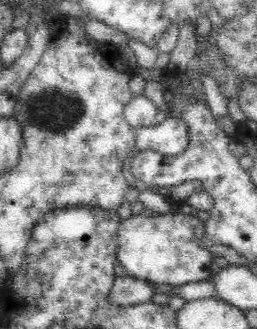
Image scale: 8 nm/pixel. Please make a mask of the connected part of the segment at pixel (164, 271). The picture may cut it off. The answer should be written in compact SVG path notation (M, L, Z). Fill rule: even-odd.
M144 209L138 215L121 220L118 231L117 260L127 275L153 283L185 285L209 279L215 271L213 256L201 248L195 237L197 226L203 222L197 215L179 213L157 213Z

